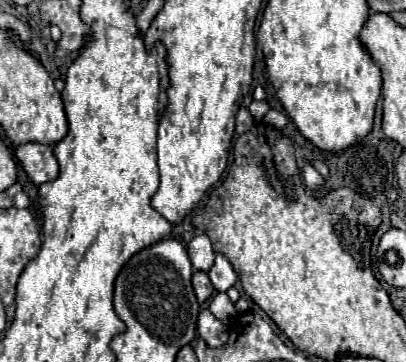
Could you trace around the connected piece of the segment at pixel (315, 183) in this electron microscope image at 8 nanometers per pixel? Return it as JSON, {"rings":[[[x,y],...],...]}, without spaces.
{"rings":[[[304,165],[304,181],[310,189],[318,189],[324,185],[324,179],[320,177],[320,173],[312,165]]]}

